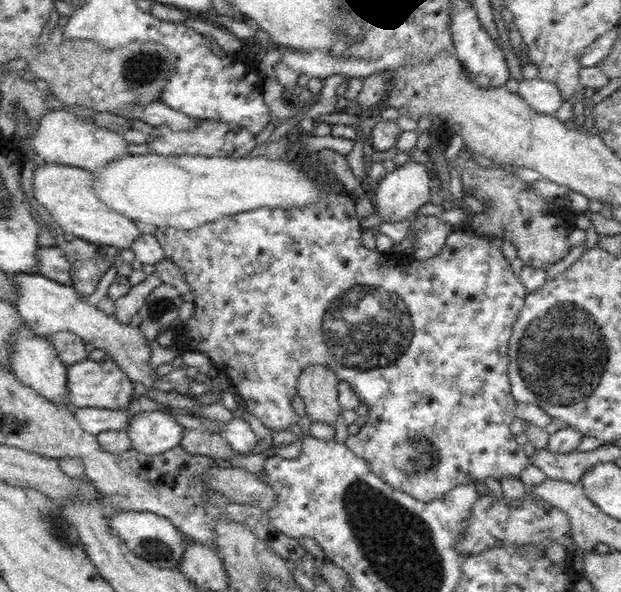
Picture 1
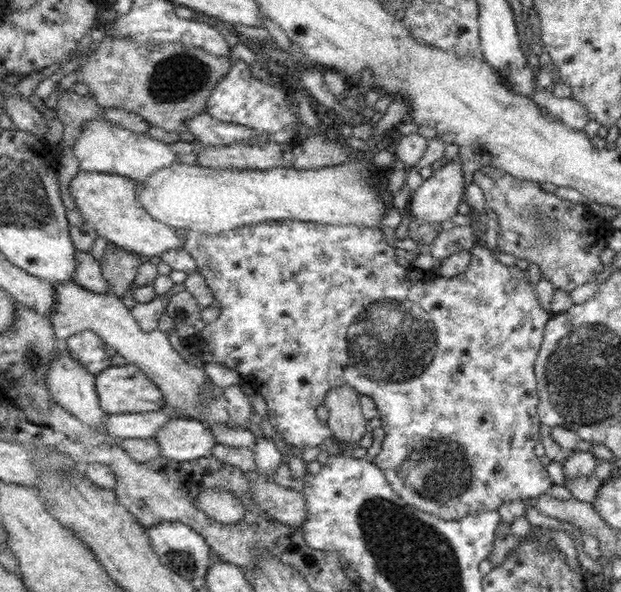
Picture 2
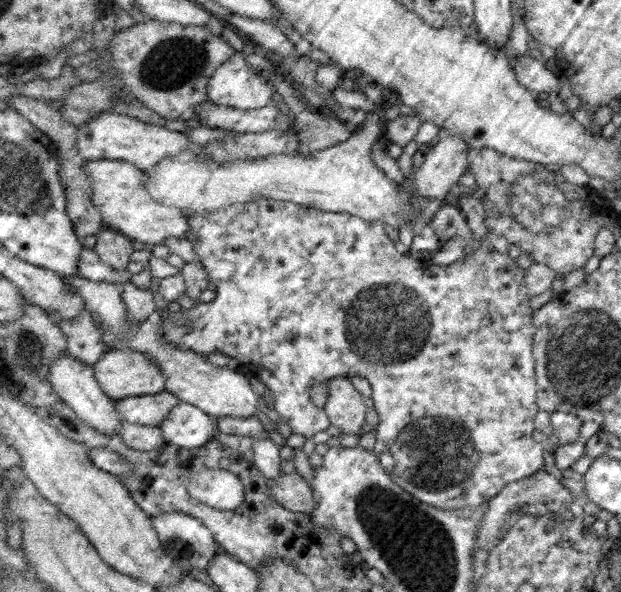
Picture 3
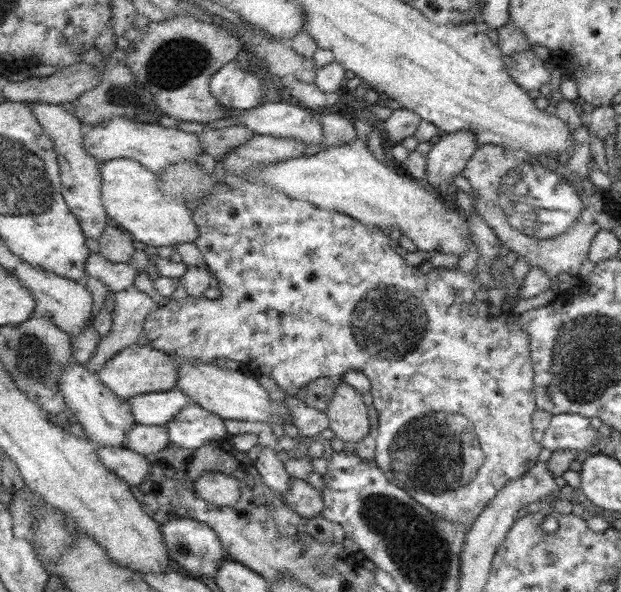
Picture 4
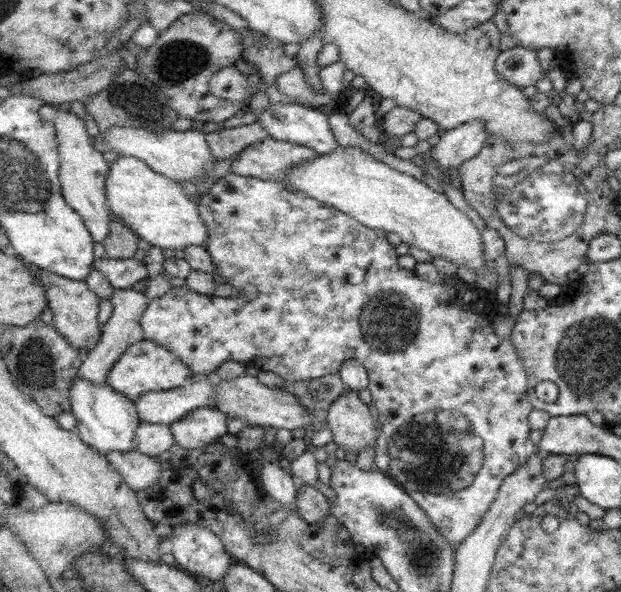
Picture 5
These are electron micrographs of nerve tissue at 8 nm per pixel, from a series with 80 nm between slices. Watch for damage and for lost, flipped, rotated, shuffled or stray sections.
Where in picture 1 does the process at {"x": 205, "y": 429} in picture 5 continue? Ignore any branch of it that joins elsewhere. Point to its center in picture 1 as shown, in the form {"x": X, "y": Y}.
{"x": 153, "y": 433}

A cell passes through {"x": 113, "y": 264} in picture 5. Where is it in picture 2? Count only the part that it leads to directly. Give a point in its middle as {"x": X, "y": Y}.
{"x": 89, "y": 274}

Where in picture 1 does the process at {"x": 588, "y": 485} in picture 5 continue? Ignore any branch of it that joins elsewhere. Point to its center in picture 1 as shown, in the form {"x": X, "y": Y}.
{"x": 616, "y": 493}

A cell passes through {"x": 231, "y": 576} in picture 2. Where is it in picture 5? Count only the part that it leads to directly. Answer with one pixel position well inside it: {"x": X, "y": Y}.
{"x": 255, "y": 591}

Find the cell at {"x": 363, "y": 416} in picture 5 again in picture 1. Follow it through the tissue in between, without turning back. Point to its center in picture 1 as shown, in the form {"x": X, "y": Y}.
{"x": 320, "y": 387}

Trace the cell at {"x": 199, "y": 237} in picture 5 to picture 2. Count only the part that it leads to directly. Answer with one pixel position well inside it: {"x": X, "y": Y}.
{"x": 109, "y": 203}

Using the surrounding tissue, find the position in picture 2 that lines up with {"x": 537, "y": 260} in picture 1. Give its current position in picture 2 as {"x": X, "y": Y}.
{"x": 563, "y": 280}

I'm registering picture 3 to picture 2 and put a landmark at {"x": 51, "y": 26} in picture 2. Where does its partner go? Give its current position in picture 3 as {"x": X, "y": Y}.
{"x": 44, "y": 12}

